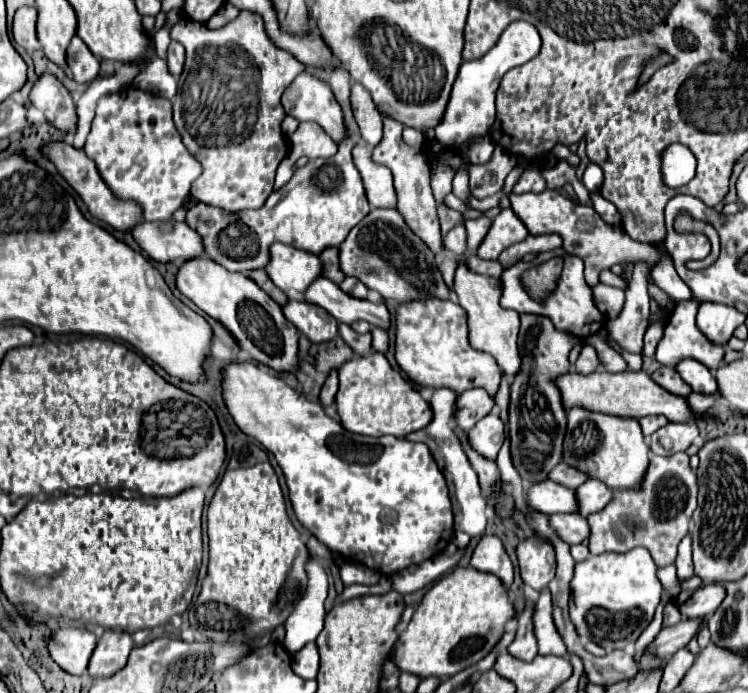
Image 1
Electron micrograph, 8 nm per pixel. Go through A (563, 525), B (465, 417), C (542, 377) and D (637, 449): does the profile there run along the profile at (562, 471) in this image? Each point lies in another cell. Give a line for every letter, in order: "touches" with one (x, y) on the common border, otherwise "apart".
A: apart
B: apart
C: touches (552, 469)
D: touches (575, 468)

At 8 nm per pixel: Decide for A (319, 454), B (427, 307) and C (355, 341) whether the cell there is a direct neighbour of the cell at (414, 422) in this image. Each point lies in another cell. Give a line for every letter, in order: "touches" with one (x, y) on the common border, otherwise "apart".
A: touches (368, 435)
B: touches (409, 380)
C: touches (363, 354)

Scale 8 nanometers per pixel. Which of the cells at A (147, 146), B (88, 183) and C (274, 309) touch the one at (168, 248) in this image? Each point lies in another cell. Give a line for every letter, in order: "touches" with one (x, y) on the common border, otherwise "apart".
A: touches (157, 220)
B: touches (135, 224)
C: touches (192, 257)

